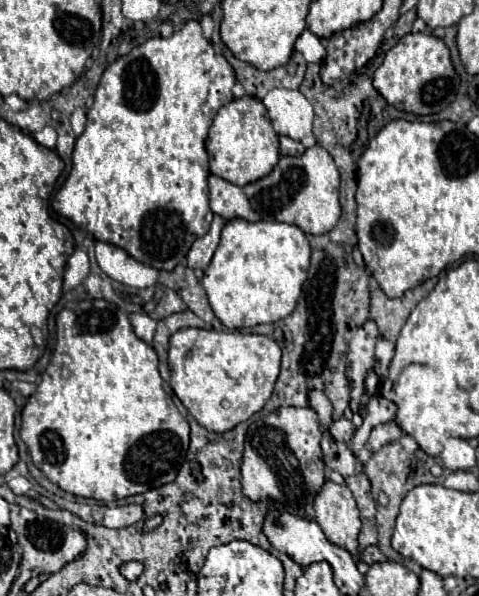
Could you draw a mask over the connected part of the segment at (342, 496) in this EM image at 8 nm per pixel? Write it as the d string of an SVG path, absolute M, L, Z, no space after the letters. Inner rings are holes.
M325 481L323 489L315 497L315 521L327 535L327 539L351 553L355 561L361 561L359 531L361 519L353 493L347 485Z

